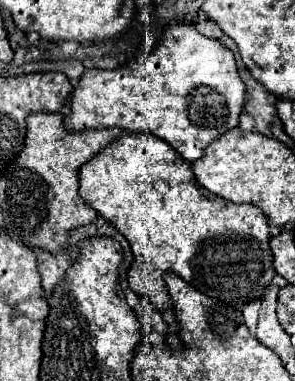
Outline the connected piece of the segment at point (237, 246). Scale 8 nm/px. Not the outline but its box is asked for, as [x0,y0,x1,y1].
[79,133,275,309]

